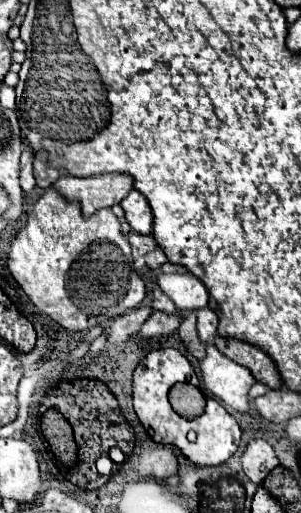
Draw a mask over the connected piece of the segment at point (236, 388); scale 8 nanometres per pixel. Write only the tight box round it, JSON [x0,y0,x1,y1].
[201,343,255,411]

